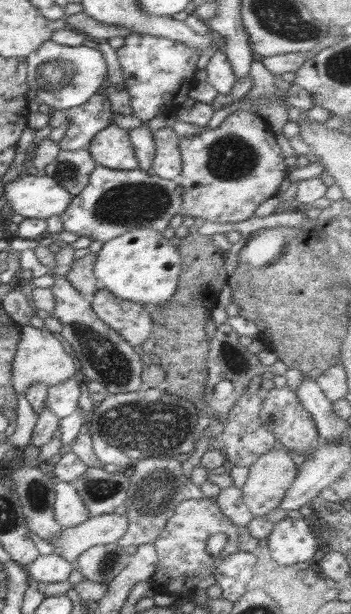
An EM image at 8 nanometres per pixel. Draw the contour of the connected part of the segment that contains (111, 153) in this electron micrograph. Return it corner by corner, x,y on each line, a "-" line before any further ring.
115,125
104,127
88,146
93,160
110,169
133,170
138,160
127,129

